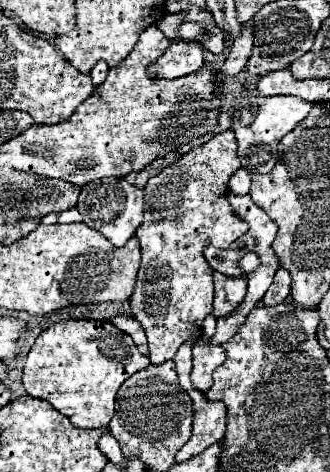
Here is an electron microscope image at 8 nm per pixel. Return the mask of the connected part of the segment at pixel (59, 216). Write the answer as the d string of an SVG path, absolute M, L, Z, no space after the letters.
M75 209L69 211L61 211L61 213L49 213L45 217L41 217L43 223L75 223L81 221L81 213Z

